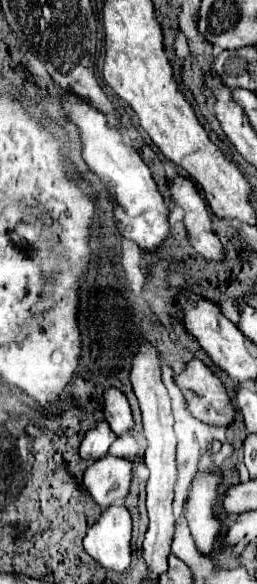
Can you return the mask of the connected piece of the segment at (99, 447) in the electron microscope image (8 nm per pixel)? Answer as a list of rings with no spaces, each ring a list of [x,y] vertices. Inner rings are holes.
[[[98,422],[94,428],[90,428],[80,444],[80,458],[88,462],[96,462],[98,458],[106,456],[110,444],[116,440],[116,434],[108,426],[108,422]]]

